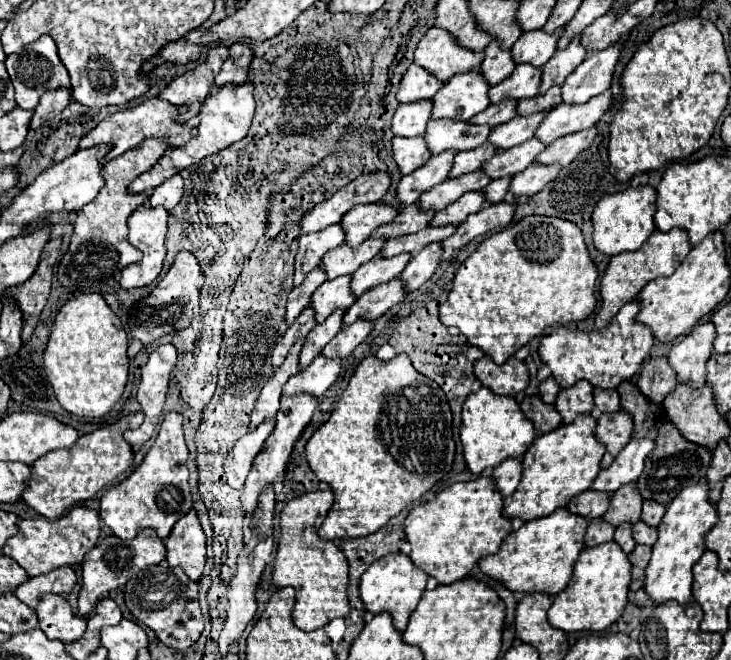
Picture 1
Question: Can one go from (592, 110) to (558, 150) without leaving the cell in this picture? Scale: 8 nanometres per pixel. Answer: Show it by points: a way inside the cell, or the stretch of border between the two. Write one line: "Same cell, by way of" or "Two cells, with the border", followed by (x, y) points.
Two cells, with the border (548, 146), (553, 141), (559, 139), (559, 137), (597, 126)

